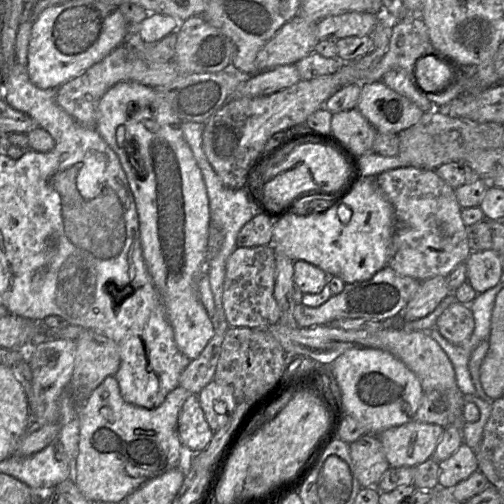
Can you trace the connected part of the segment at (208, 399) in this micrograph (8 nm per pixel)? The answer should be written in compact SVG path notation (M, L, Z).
M213 379L197 396L211 430L216 432L225 426L237 405L232 388Z

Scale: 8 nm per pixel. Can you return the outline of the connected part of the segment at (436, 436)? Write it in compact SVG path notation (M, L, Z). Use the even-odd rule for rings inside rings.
M413 419L383 430L377 435L390 467L415 467L433 458L444 430L440 425Z

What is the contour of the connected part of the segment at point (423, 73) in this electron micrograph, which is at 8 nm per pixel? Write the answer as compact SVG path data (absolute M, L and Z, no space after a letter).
M440 55L421 57L414 68L415 83L425 92L440 92L455 80L455 67L452 60Z

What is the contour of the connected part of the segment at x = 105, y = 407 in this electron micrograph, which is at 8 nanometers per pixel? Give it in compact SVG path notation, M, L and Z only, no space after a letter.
M108 376L90 394L84 404L78 406L79 442L75 462L75 483L90 501L124 502L125 498L148 480L180 465L183 447L178 431L179 412L189 391L177 386L169 392L161 405L154 409L129 404L123 400L117 379Z

